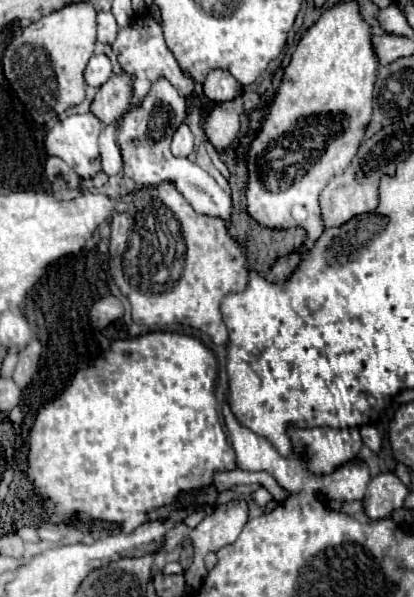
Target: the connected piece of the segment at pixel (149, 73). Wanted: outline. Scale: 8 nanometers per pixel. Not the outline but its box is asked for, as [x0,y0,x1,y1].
[112,17,194,105]

